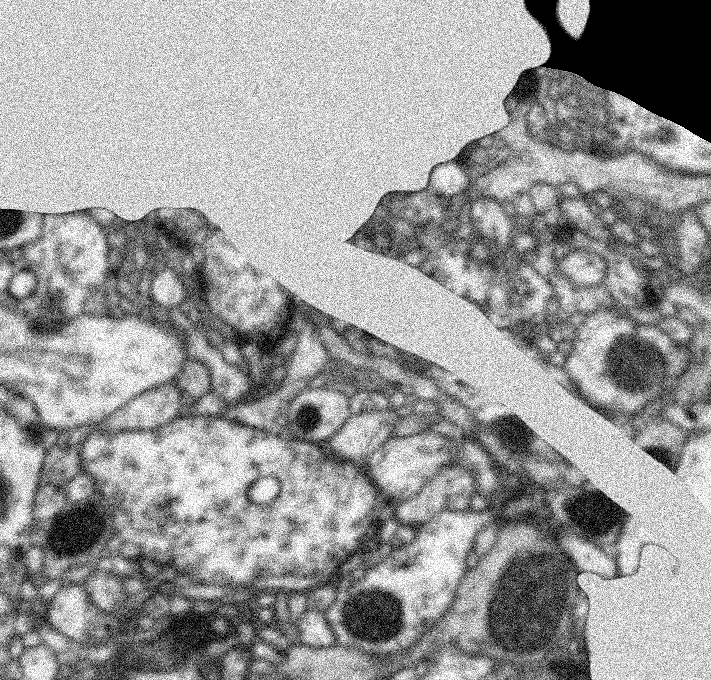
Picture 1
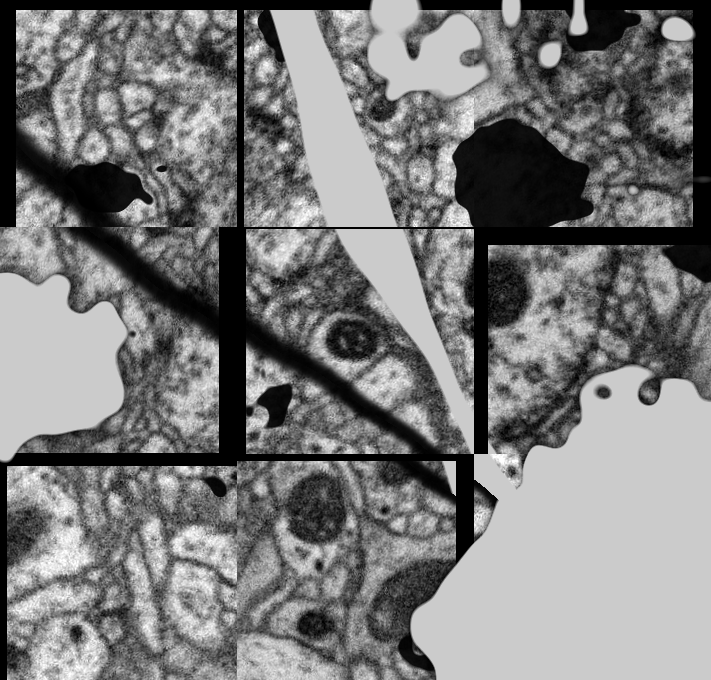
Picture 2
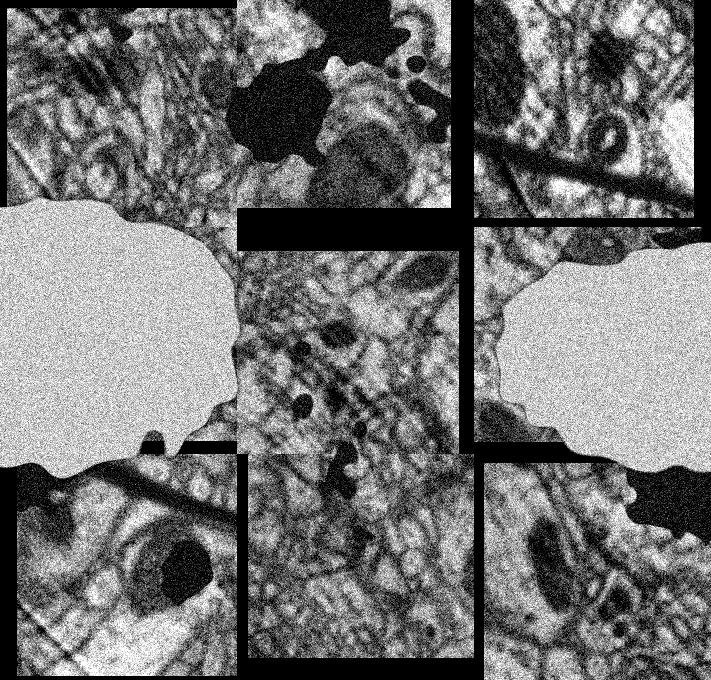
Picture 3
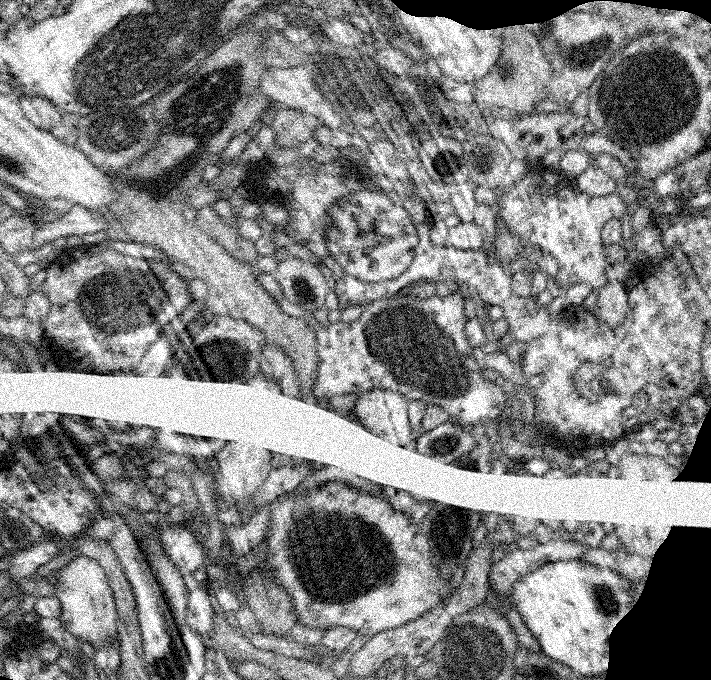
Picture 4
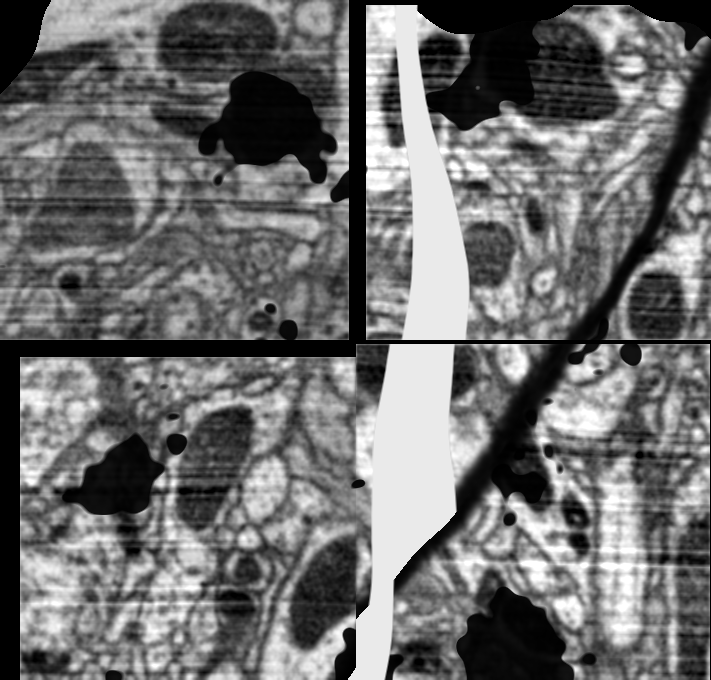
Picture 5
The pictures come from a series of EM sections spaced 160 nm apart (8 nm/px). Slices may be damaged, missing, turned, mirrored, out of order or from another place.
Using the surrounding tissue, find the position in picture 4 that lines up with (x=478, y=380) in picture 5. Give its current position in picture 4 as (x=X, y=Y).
(x=179, y=448)

